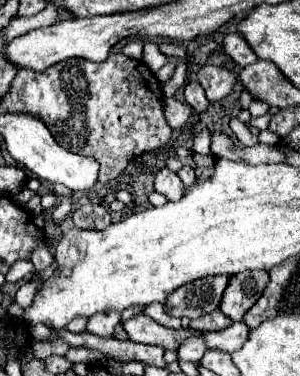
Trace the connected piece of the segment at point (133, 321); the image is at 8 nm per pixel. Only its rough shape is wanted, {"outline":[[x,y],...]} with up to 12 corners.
{"outline":[[147,315],[123,323],[131,341],[177,349],[199,333],[163,327]]}

